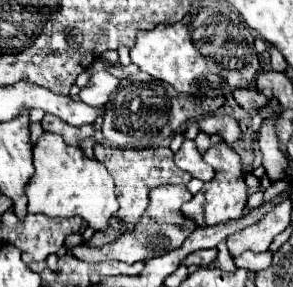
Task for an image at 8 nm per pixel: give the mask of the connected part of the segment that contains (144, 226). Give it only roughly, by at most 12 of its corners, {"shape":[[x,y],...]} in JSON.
{"shape":[[160,185],[132,231],[104,247],[72,247],[88,263],[148,261],[190,233],[184,185]]}

